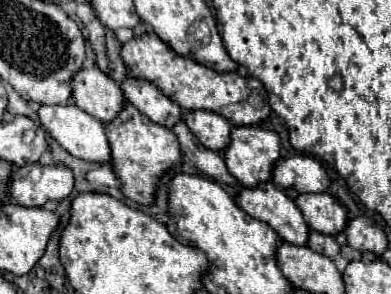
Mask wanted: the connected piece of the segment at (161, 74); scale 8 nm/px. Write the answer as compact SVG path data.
M154 32L134 36L122 46L120 56L132 78L156 84L172 102L176 102L184 110L210 110L224 116L234 126L252 126L262 122L270 114L270 104L266 102L266 90L262 82L240 72L220 74L206 66L200 66L190 58L182 58L174 54Z

